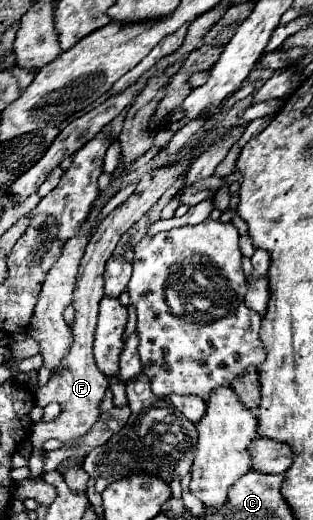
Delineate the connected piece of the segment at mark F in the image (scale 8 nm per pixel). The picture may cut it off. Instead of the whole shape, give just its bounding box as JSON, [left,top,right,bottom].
[29,163,187,445]

